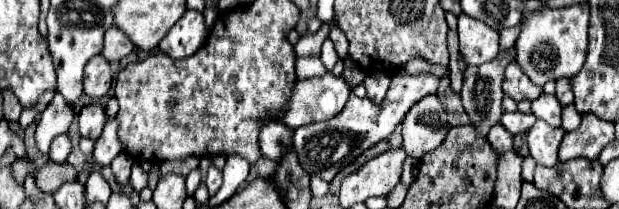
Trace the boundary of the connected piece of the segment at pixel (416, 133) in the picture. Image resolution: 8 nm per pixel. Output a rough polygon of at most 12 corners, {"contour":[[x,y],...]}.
{"contour":[[437,96],[419,100],[403,120],[403,148],[421,158],[447,136]]}

